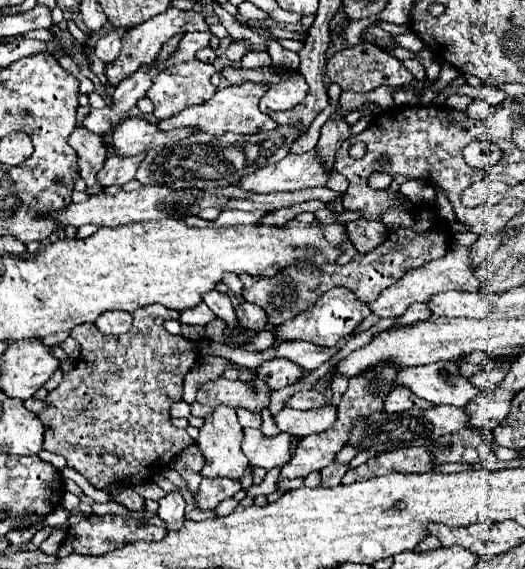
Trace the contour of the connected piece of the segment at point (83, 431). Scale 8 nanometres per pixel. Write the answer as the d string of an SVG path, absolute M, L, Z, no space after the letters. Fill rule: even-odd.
M149 304L149 306L143 306L143 308L139 308L139 310L133 312L133 326L131 326L131 330L129 330L127 334L107 336L107 334L103 334L95 324L81 324L81 326L77 326L77 328L71 332L71 336L81 344L81 358L77 360L77 368L75 368L73 372L65 374L63 380L61 380L61 384L59 384L55 390L51 390L49 396L45 398L45 400L51 404L51 408L41 410L41 412L37 412L37 414L41 416L41 420L43 420L43 424L45 424L45 442L43 442L45 450L65 456L67 466L71 466L71 468L75 468L79 474L83 474L95 488L105 488L107 484L117 482L117 480L127 482L127 484L137 484L137 482L143 482L143 480L151 480L151 478L153 478L155 474L159 474L165 466L169 466L171 460L173 460L183 448L187 448L189 444L193 444L193 440L191 440L191 436L187 434L187 430L175 428L175 426L171 424L171 416L169 416L169 406L171 406L175 400L181 400L181 384L183 384L183 378L185 378L185 374L191 370L191 366L195 364L195 358L197 358L197 348L195 348L195 352L193 352L193 342L191 342L191 340L187 340L187 338L183 338L183 336L173 336L173 334L169 334L169 332L165 330L165 322L167 322L167 320L177 320L177 318L179 318L179 312L177 312L177 310L165 308L165 306L161 306L161 304ZM105 452L113 452L113 454L119 458L119 462L117 462L115 466L103 464L103 454L105 454Z

